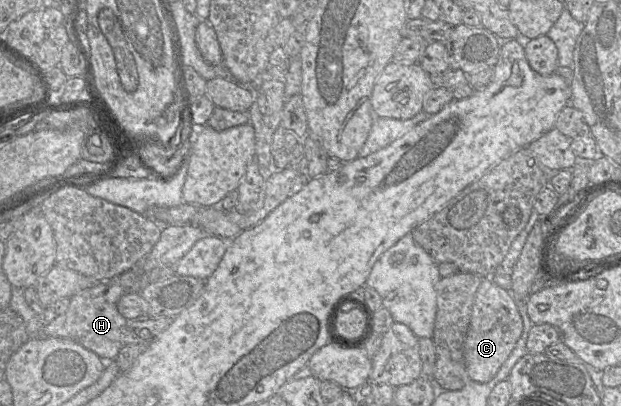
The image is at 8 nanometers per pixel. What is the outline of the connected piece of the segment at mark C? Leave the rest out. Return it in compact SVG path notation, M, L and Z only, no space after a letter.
M491 277L482 278L475 294L470 325L464 341L465 366L469 379L491 381L513 351L523 332L523 321L512 294L496 285Z

